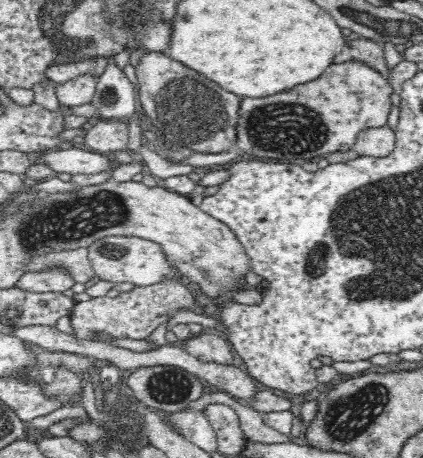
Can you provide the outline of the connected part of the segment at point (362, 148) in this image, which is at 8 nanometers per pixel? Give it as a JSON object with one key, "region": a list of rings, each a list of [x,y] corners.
{"region":[[[390,127],[381,129],[368,129],[360,133],[353,150],[360,157],[388,157],[395,147],[395,132]]]}

